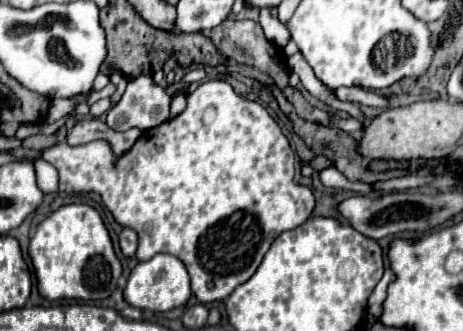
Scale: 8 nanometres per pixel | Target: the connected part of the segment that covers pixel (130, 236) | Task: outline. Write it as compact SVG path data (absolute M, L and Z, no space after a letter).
M123 229L119 233L119 247L125 257L133 257L137 249L137 233L133 229Z

